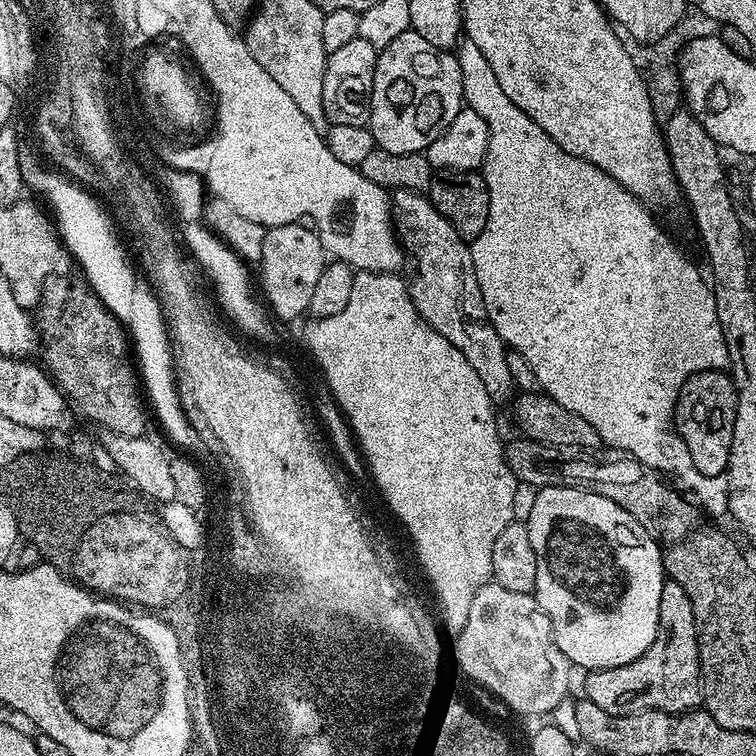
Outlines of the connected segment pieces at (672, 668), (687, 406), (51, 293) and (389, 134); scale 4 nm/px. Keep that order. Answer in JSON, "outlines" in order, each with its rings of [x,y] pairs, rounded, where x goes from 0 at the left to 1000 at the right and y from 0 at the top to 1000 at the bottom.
{"outlines":[[[[880,766],[876,780],[876,802],[870,817],[870,833],[865,849],[860,849],[860,860],[849,865],[839,876],[816,884],[791,884],[776,890],[772,899],[771,919],[786,934],[802,939],[808,947],[829,947],[833,942],[853,942],[864,937],[872,942],[914,942],[925,938],[929,931],[929,901],[926,897],[926,861],[921,843],[918,823],[918,802],[913,802],[913,791],[902,774],[889,766]]],[[[962,491],[919,492],[907,500],[897,521],[892,565],[902,585],[907,585],[907,595],[913,595],[918,616],[923,616],[929,627],[950,630],[962,626],[972,552],[974,512]]],[[[95,364],[67,365],[61,368],[56,378],[50,403],[50,455],[56,466],[58,460],[57,485],[104,549],[107,545],[114,554],[134,561],[134,567],[144,571],[168,577],[192,575],[190,565],[196,561],[197,546],[193,544],[192,525],[188,522],[188,504],[172,470],[172,446],[156,419],[138,403],[135,394],[130,394],[130,389],[116,377],[110,364]]],[[[544,40],[501,65],[489,160],[497,194],[516,198],[516,204],[561,201],[601,161],[612,138],[611,98],[597,67],[569,61],[558,45]]]]}

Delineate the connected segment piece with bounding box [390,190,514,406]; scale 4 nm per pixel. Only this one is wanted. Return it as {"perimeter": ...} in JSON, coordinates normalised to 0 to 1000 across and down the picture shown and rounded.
{"perimeter":[[[522,251],[517,255],[516,269],[519,271],[519,290],[525,313],[538,337],[550,348],[550,366],[542,370],[542,390],[545,393],[545,403],[550,406],[550,413],[556,417],[556,422],[565,426],[579,442],[585,442],[585,447],[594,450],[606,463],[611,463],[611,468],[616,474],[616,479],[622,479],[622,484],[627,484],[627,495],[632,495],[632,500],[638,500],[638,511],[643,511],[643,521],[648,521],[652,536],[663,537],[661,534],[676,536],[680,529],[680,509],[671,479],[673,462],[669,459],[665,447],[659,442],[659,437],[653,437],[653,431],[648,426],[648,421],[643,415],[643,405],[638,399],[638,384],[632,378],[632,368],[627,362],[627,347],[624,345],[624,331],[620,319],[612,317],[601,304],[601,299],[595,299],[595,294],[579,276],[573,272],[565,258],[554,254],[544,254],[542,251]]]}

